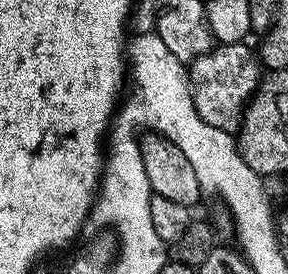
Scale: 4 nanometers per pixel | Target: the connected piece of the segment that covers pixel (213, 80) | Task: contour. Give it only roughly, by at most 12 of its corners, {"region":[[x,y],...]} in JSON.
{"region":[[245,42],[190,63],[199,116],[234,135],[263,79]]}

